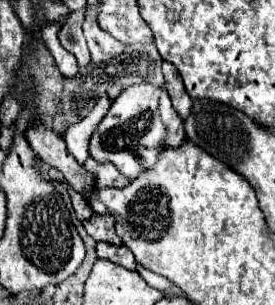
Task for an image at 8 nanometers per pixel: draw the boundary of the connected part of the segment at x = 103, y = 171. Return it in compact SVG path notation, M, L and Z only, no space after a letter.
M89 157L85 161L85 169L97 173L97 187L125 187L129 183L129 179L123 177L113 163L99 163Z

